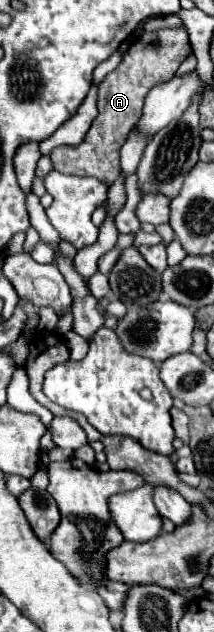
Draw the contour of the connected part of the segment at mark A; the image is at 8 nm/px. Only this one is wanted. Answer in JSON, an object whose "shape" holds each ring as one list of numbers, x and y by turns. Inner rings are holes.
{"shape":[[164,28,154,34,134,42,118,68,106,76,106,80,98,88,98,116,92,122,86,138,78,146,58,146,50,152,52,164,62,174,76,176,96,176,104,180,108,186,116,180,120,172,120,148,126,142,128,132,140,120,140,108,144,104,144,96,160,82,168,82,180,62,190,54,188,32,184,28]]}

